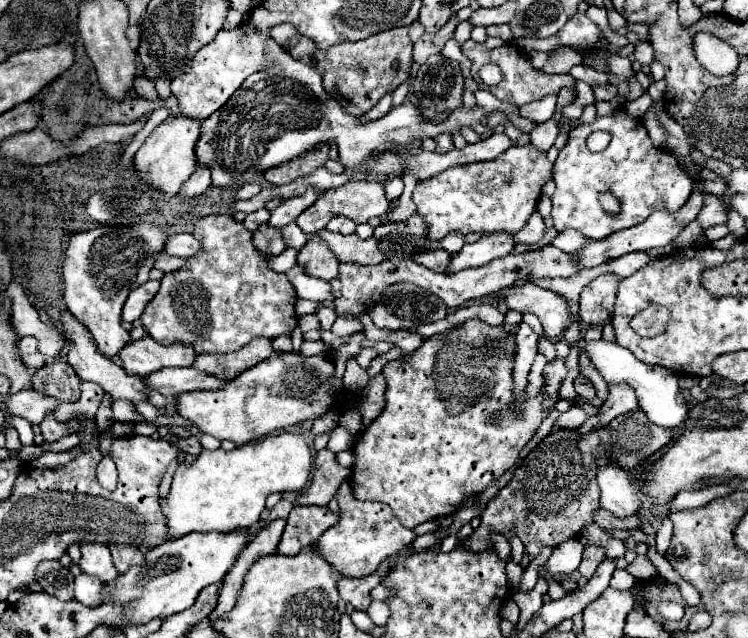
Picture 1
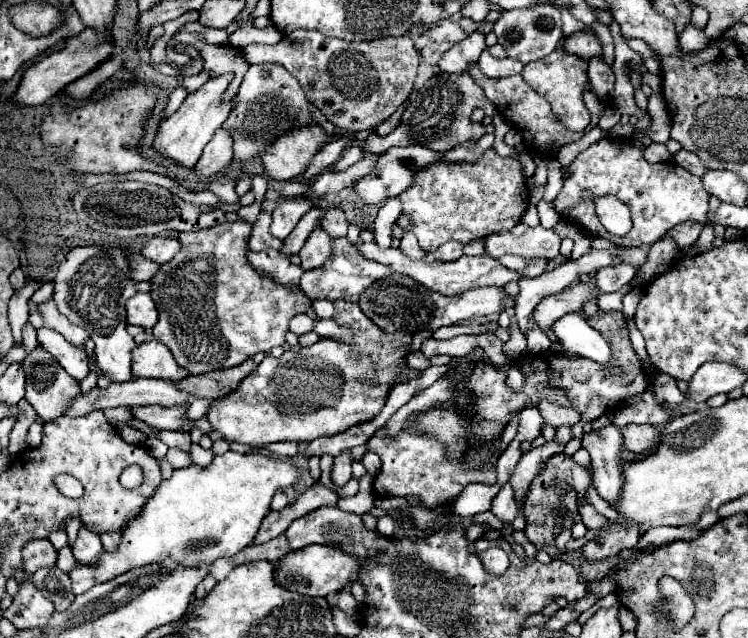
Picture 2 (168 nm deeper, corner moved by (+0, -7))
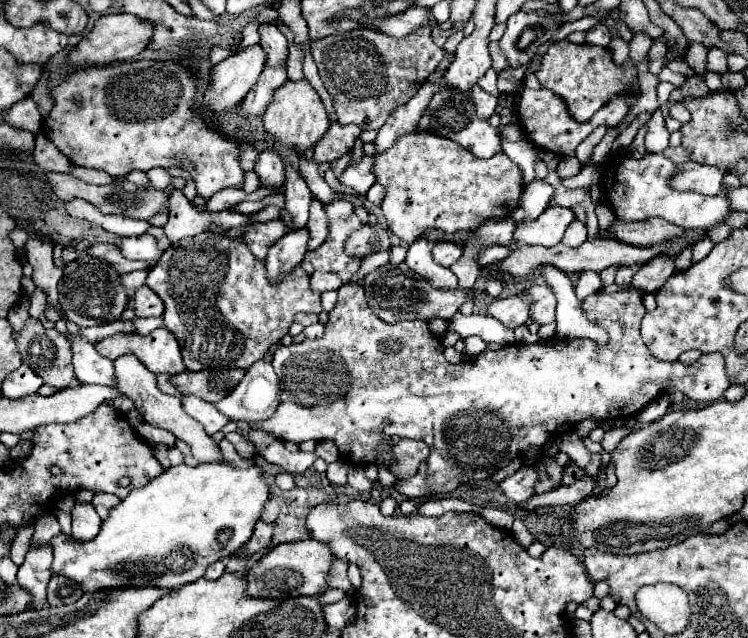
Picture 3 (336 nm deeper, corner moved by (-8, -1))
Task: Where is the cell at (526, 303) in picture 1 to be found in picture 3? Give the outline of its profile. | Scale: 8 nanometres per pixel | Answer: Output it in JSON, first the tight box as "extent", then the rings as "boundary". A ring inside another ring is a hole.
{"extent":[363,263,467,323],"boundary":[[[405,263],[381,265],[379,269],[375,269],[373,273],[369,273],[363,279],[363,289],[365,289],[365,297],[367,297],[371,311],[385,323],[397,323],[397,321],[405,321],[405,319],[429,321],[433,317],[441,317],[447,321],[455,315],[455,311],[459,311],[459,307],[467,299],[467,295],[459,289],[455,289],[455,291],[433,289],[429,281],[415,275]]]}

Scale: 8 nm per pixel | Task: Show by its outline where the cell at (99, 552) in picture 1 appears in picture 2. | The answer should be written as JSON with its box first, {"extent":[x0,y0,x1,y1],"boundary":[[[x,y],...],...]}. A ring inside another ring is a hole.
{"extent":[71,527,103,565],"boundary":[[[81,527],[71,551],[73,551],[73,557],[77,559],[77,563],[95,565],[95,563],[99,563],[99,553],[103,553],[103,545],[101,545],[101,539],[97,533]]]}

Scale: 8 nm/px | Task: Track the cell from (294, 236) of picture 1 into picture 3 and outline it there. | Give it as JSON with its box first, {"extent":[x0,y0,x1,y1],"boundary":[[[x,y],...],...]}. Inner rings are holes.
{"extent":[283,163,311,229],"boundary":[[[285,163],[285,185],[283,185],[283,195],[285,195],[285,209],[293,215],[295,229],[305,227],[307,217],[309,217],[309,203],[311,203],[311,191],[307,189],[307,183],[301,179],[297,169],[291,163]]]}

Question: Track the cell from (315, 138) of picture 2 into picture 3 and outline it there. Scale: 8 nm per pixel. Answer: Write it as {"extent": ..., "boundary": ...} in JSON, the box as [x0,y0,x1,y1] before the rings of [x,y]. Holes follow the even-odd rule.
{"extent":[263,79,329,151],"boundary":[[[287,79],[279,89],[275,89],[271,97],[271,105],[267,105],[265,109],[263,125],[279,141],[291,147],[297,147],[299,151],[305,151],[305,149],[311,149],[323,137],[323,133],[327,131],[329,119],[317,91],[309,85],[307,79],[301,79],[301,81]]]}

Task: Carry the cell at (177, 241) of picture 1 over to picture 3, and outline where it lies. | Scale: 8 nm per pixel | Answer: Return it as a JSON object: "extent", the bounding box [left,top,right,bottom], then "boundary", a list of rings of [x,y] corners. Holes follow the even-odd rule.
{"extent":[115,233,161,263],"boundary":[[[147,233],[139,235],[139,237],[121,237],[115,245],[123,253],[123,257],[129,257],[129,259],[157,263],[157,259],[161,257],[161,249],[157,245],[157,239],[149,237]]]}

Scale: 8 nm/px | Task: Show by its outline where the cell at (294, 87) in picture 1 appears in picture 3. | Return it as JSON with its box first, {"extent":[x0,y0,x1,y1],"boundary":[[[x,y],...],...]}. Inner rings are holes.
{"extent":[259,23,287,67],"boundary":[[[267,23],[263,25],[263,29],[259,29],[259,35],[261,35],[261,47],[265,49],[267,53],[267,65],[269,67],[275,67],[279,65],[285,57],[287,57],[287,39],[285,35],[279,31],[279,27],[275,23]]]}

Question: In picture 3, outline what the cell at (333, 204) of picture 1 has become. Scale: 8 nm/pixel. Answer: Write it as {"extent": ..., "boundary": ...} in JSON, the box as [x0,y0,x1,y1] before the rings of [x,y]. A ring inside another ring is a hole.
{"extent":[265,227,309,281],"boundary":[[[303,227],[285,233],[275,245],[269,247],[265,259],[269,281],[283,281],[283,277],[287,277],[287,273],[291,273],[291,269],[295,269],[303,261],[307,251],[307,239],[309,239],[309,231]]]}

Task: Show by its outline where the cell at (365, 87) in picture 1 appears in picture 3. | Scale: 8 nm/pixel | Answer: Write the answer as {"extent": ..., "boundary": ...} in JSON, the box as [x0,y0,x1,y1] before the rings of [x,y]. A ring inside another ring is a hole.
{"extent":[311,27,443,131],"boundary":[[[419,27],[403,39],[369,29],[333,33],[325,39],[311,41],[311,53],[319,77],[333,99],[337,121],[341,125],[355,123],[363,131],[381,129],[393,109],[407,103],[443,59],[443,49],[433,43],[429,27]]]}

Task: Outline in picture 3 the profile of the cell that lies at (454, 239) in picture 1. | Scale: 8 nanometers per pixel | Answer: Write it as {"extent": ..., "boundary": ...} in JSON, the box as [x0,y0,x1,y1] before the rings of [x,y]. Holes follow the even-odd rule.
{"extent":[433,241,463,267],"boundary":[[[441,241],[441,243],[433,245],[433,257],[443,267],[451,267],[461,255],[463,255],[463,249],[459,245],[455,245],[455,243]]]}

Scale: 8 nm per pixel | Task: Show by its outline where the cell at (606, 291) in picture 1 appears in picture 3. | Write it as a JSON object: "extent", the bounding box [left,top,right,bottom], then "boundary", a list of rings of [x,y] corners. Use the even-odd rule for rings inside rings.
{"extent":[523,285,555,325],"boundary":[[[531,285],[529,289],[523,289],[523,295],[531,303],[529,307],[531,321],[539,325],[555,321],[555,295],[547,285]]]}

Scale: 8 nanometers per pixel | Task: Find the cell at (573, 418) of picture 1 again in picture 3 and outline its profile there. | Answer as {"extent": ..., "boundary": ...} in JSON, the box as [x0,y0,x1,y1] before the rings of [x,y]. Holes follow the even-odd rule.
{"extent":[499,467,537,503],"boundary":[[[521,467],[515,475],[507,477],[505,481],[499,483],[499,491],[509,497],[513,503],[523,503],[535,493],[535,479],[537,471],[533,467]]]}

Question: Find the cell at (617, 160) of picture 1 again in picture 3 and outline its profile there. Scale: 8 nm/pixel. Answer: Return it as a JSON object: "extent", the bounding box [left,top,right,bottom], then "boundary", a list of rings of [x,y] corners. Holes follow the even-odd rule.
{"extent":[605,153,731,229],"boundary":[[[649,153],[643,159],[635,161],[627,155],[619,155],[613,165],[605,171],[605,189],[607,199],[615,211],[615,215],[625,221],[645,221],[649,217],[661,217],[679,225],[681,229],[711,229],[713,225],[725,221],[731,213],[729,201],[725,195],[705,197],[699,193],[679,193],[669,187],[669,177],[675,173],[677,165],[661,153]]]}

